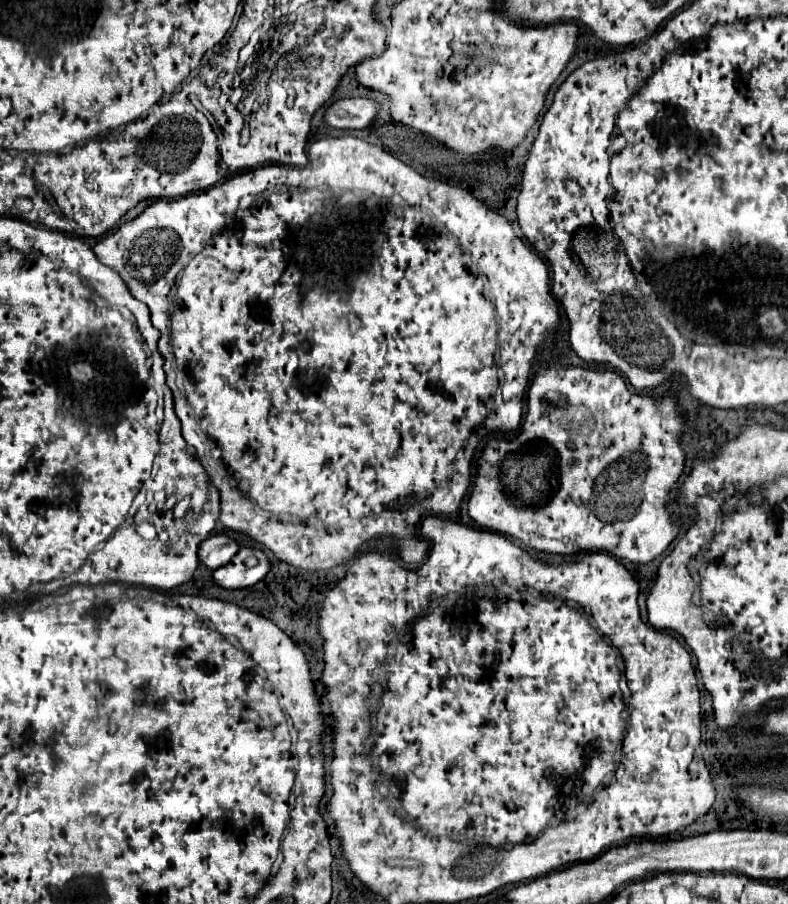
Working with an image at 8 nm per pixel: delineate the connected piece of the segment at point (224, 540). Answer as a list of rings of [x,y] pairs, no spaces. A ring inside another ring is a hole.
[[[216,534],[216,536],[210,536],[204,542],[200,542],[198,560],[206,568],[216,570],[216,568],[224,566],[228,560],[232,560],[232,556],[236,552],[238,552],[238,542],[236,540],[224,536],[224,534]]]

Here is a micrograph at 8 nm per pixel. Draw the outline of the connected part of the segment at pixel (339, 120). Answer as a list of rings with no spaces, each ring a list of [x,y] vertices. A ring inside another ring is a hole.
[[[342,98],[336,100],[326,112],[324,120],[336,130],[360,130],[366,128],[376,116],[378,104],[368,98]]]

